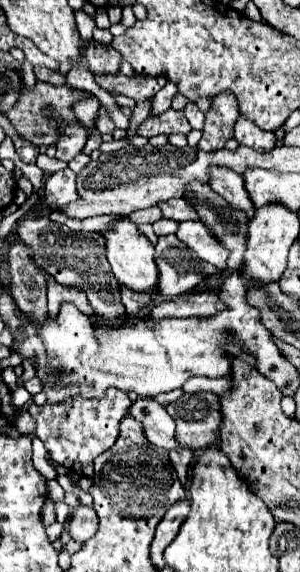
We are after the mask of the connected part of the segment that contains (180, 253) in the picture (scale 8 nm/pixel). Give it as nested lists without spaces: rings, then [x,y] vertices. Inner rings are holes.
[[[175,235],[159,237],[155,247],[157,261],[157,295],[167,299],[179,297],[195,289],[203,277],[217,273],[217,269],[191,253]]]

